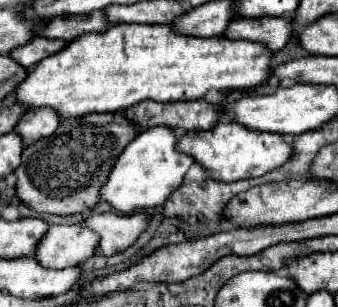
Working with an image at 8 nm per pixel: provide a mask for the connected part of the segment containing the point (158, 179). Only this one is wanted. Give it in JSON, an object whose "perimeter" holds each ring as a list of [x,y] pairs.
{"perimeter":[[[156,126],[140,132],[118,156],[114,162],[108,180],[100,188],[100,200],[108,202],[120,214],[134,214],[148,208],[158,208],[166,202],[166,198],[182,184],[184,174],[194,164],[194,160],[176,150],[178,138],[174,130]]]}

